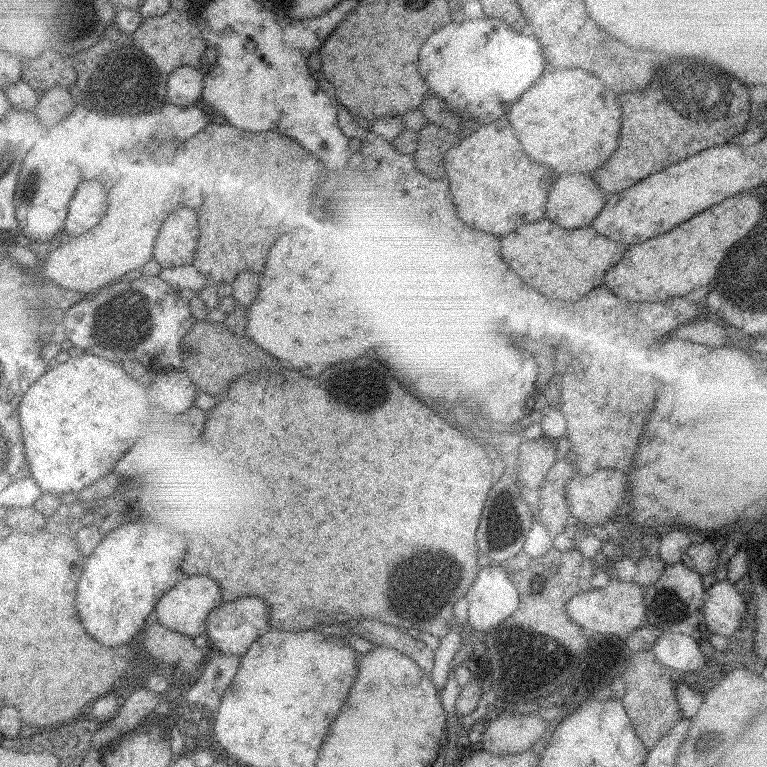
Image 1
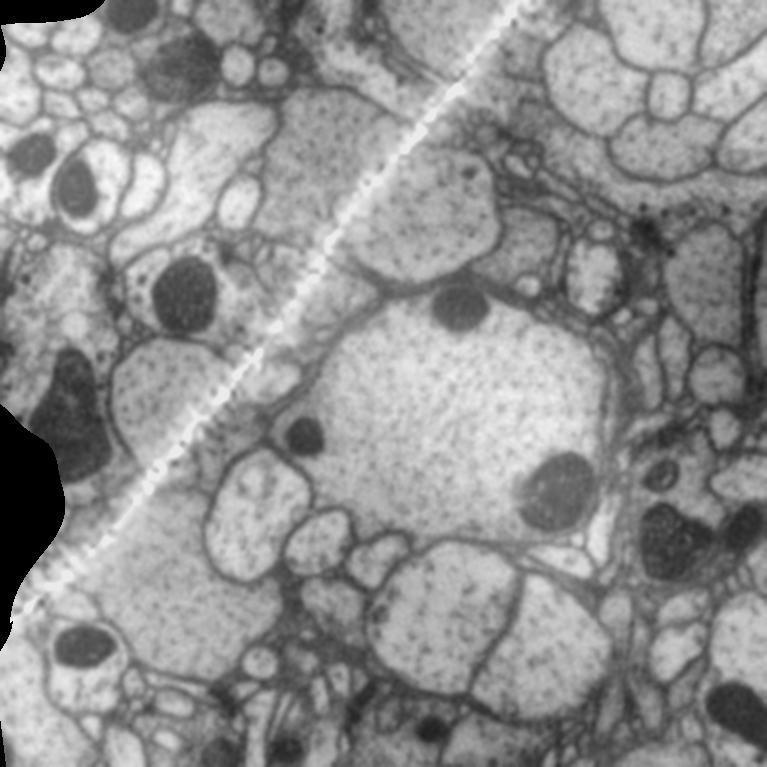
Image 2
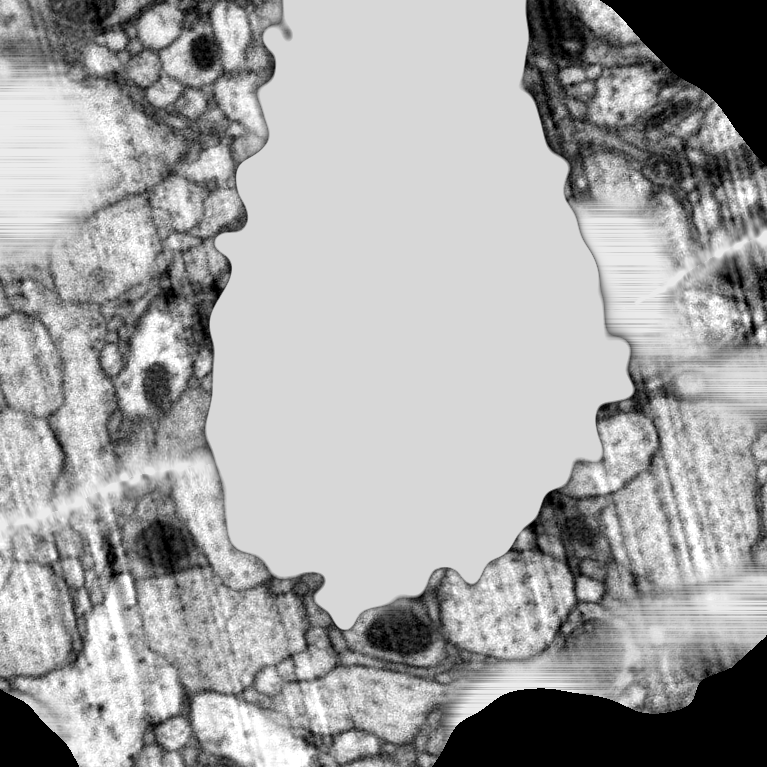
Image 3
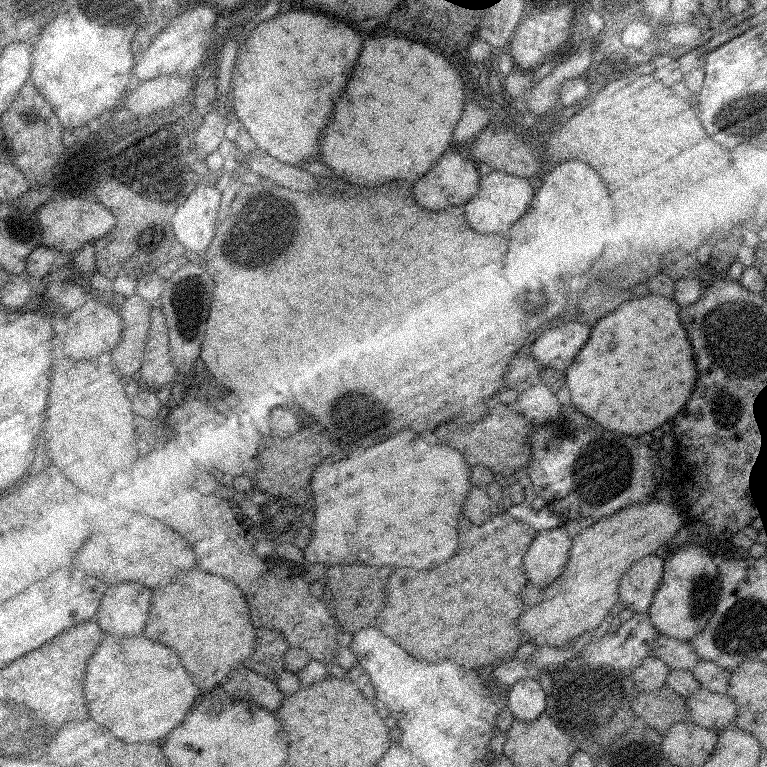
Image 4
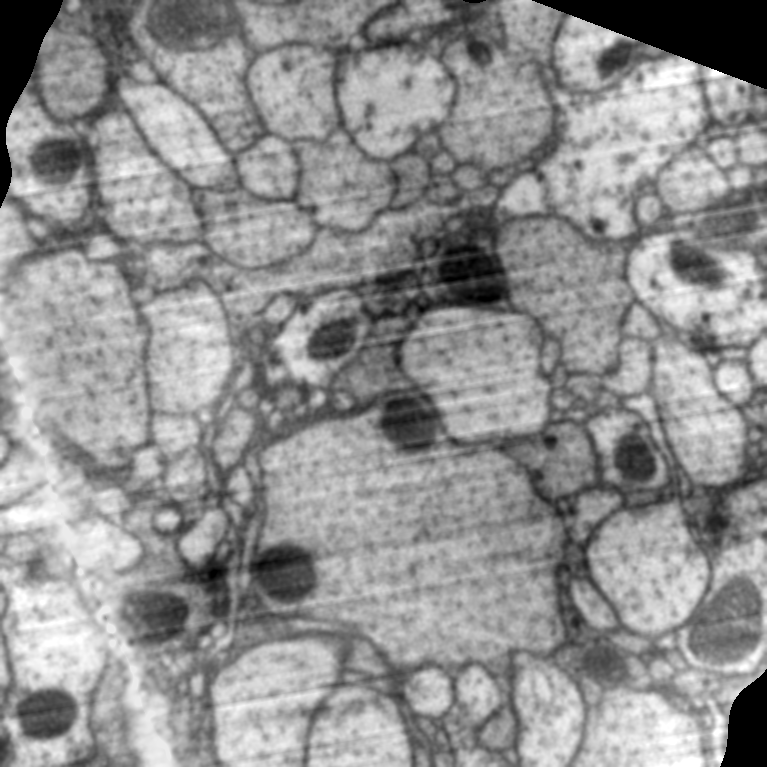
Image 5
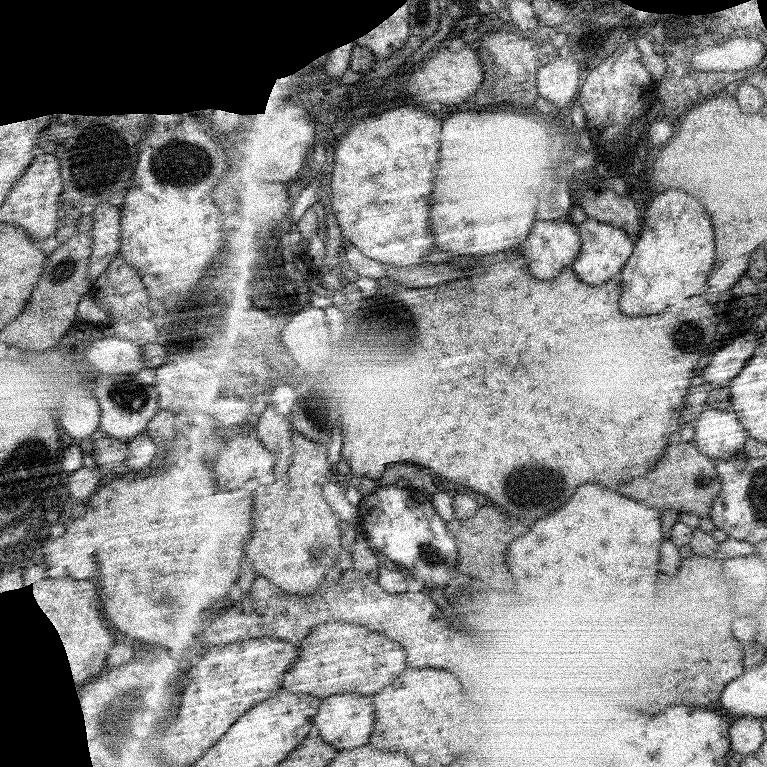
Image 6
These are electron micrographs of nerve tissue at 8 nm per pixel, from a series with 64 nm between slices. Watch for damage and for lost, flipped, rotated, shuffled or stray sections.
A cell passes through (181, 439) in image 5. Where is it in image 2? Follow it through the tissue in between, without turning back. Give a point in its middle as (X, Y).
(719, 375)

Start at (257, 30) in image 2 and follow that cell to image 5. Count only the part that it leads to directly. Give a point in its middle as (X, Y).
(689, 182)

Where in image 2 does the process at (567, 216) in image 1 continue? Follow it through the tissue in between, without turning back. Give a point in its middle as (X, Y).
(671, 94)

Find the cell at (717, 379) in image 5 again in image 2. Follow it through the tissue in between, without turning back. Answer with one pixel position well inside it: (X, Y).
(147, 190)

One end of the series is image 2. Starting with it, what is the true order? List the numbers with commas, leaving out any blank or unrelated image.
2, 4, 1, 6, 3, 5

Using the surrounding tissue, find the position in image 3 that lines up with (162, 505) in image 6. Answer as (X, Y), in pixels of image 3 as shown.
(122, 134)

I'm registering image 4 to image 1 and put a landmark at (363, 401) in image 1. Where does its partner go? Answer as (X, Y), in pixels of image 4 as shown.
(357, 405)

